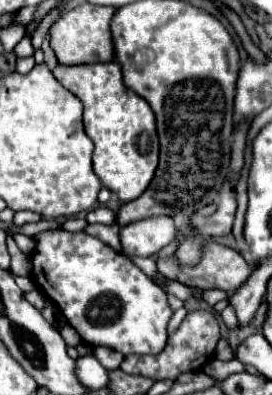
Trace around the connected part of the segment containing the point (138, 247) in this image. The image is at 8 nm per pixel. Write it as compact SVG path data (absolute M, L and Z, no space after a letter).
M151 216L141 222L133 222L121 228L123 254L131 256L153 256L163 246L175 240L177 224L171 216Z

